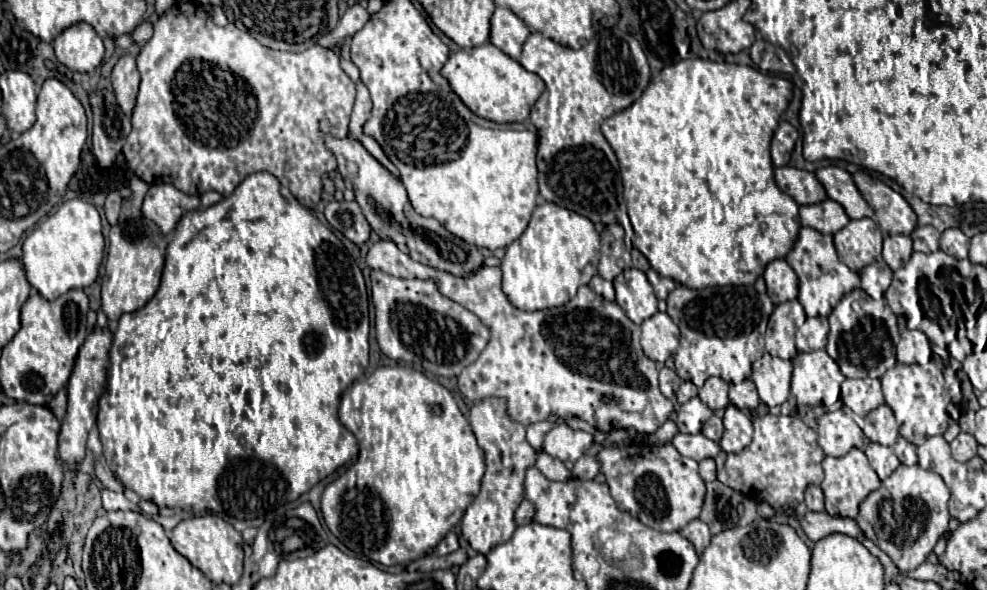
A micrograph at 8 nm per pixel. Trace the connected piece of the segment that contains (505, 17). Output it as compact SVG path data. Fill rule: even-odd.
M496 8L490 24L492 24L490 42L510 58L518 60L522 52L522 44L530 36L530 30L526 28L526 24L508 8Z

